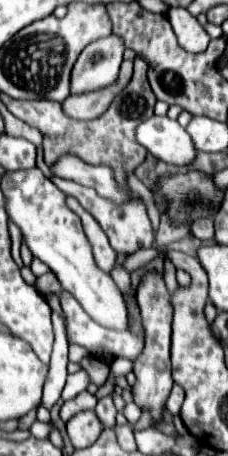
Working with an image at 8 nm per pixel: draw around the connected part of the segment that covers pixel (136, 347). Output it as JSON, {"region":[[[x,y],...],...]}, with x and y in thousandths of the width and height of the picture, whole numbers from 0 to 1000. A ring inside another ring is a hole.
{"region":[[[281,632],[263,640],[246,640],[254,658],[263,658],[263,671],[272,671],[272,684],[289,693],[289,737],[307,746],[307,754],[342,754],[360,763],[386,768],[395,781],[430,785],[430,789],[465,789],[465,785],[561,785],[561,789],[596,789],[614,781],[614,772],[632,768],[632,737],[623,732],[596,732],[579,724],[588,706],[579,697],[561,693],[561,719],[544,728],[500,728],[491,719],[456,719],[439,711],[421,711],[368,680],[360,671],[333,662],[333,654],[289,640]]]}

